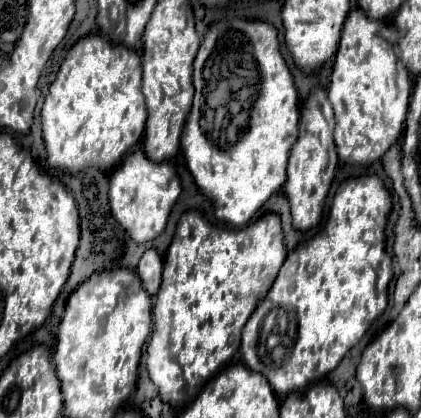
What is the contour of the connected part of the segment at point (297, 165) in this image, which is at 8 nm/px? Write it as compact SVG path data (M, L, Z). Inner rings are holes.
M314 88L302 108L300 134L298 134L298 140L296 140L292 152L290 152L288 180L284 184L284 192L288 194L290 210L292 210L292 224L296 230L306 232L322 220L324 202L326 202L326 196L328 196L328 190L332 186L336 166L338 166L332 132L334 132L334 112L330 108L326 90Z

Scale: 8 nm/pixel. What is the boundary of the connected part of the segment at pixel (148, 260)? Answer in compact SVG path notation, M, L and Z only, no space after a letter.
M154 248L146 250L140 258L136 272L142 280L144 290L154 296L160 290L160 282L162 282L162 256Z

